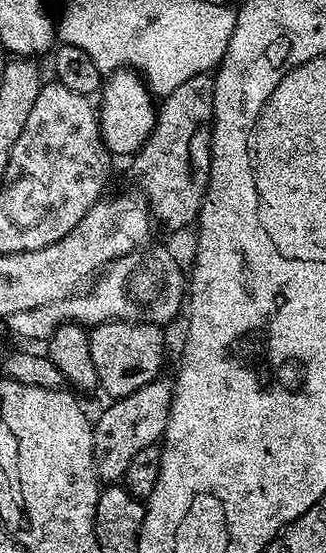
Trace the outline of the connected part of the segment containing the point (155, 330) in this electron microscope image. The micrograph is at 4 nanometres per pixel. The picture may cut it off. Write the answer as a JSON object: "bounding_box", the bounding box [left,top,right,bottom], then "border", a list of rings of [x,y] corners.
{"bounding_box":[89,320,166,398],"border":[[[124,320],[93,325],[89,329],[92,362],[96,365],[101,391],[106,391],[110,398],[127,396],[159,379],[163,375],[162,359],[166,356],[166,336],[162,332],[165,331],[156,324]]]}

